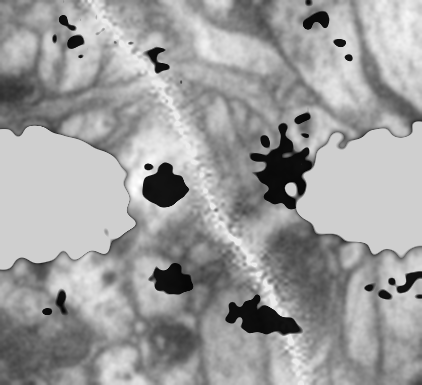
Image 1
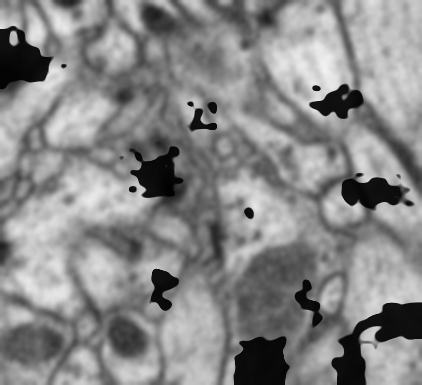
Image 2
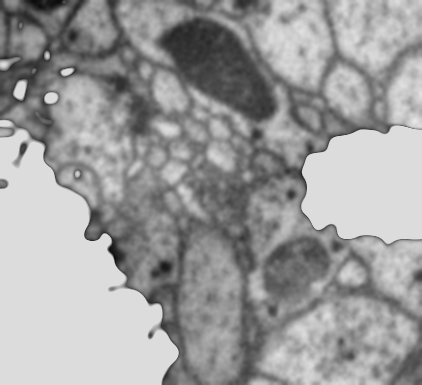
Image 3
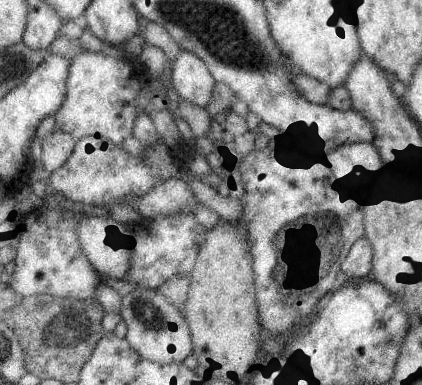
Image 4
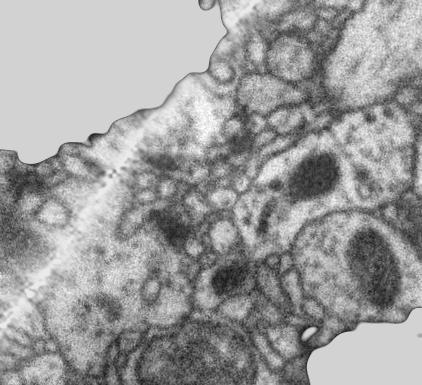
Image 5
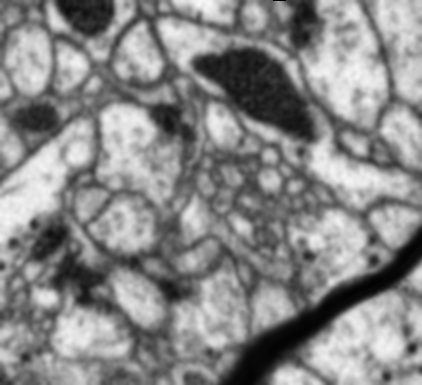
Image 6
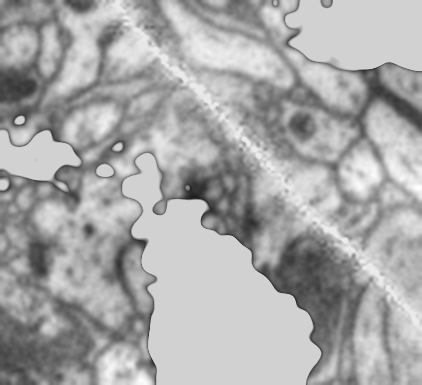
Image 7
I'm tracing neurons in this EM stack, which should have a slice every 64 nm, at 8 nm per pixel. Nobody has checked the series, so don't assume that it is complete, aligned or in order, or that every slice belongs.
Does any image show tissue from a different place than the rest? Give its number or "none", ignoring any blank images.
5

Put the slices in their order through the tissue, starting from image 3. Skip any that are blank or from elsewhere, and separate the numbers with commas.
3, 6, 4, 2, 7, 1

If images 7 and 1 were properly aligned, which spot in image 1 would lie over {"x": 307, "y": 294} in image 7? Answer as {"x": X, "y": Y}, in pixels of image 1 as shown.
{"x": 295, "y": 280}

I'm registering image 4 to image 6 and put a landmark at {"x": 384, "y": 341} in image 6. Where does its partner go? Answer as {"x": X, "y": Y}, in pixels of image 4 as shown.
{"x": 349, "y": 318}

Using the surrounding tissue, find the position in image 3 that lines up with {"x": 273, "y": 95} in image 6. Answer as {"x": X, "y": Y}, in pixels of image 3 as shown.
{"x": 224, "y": 67}

